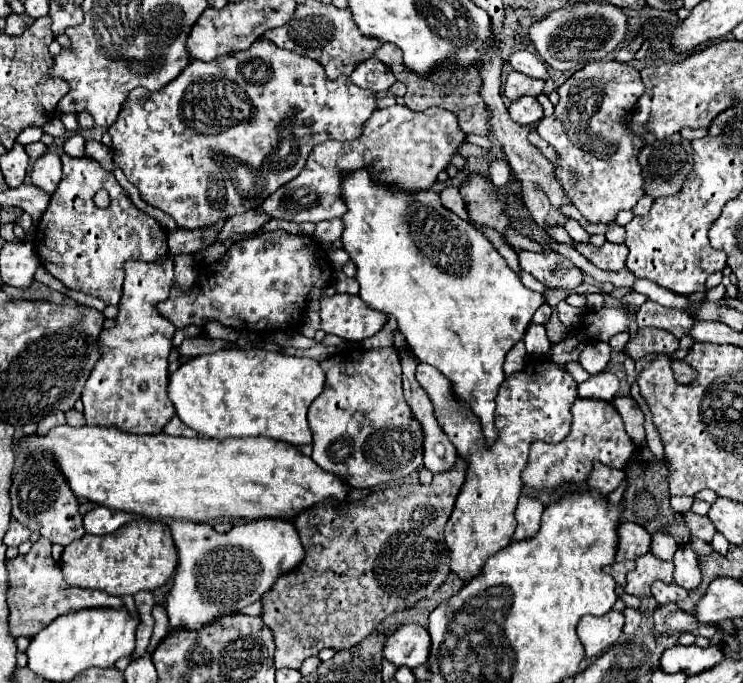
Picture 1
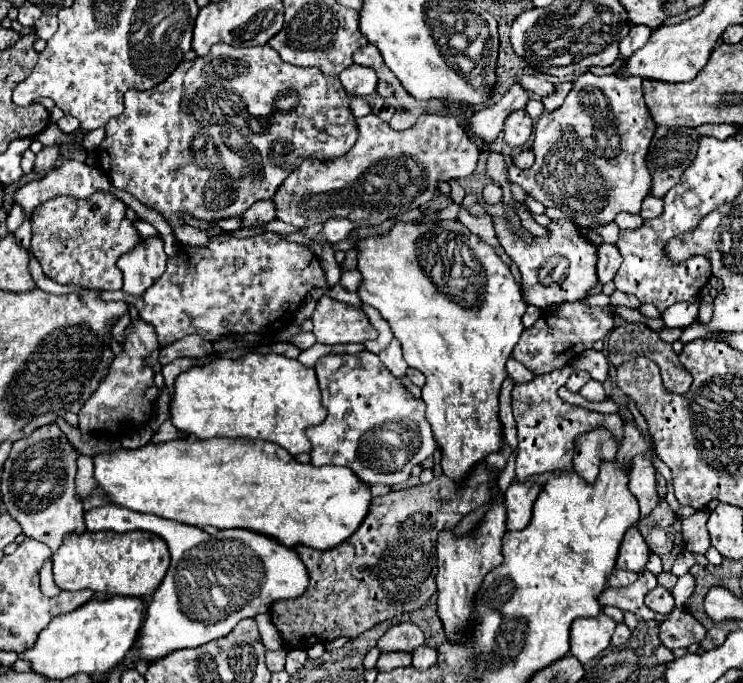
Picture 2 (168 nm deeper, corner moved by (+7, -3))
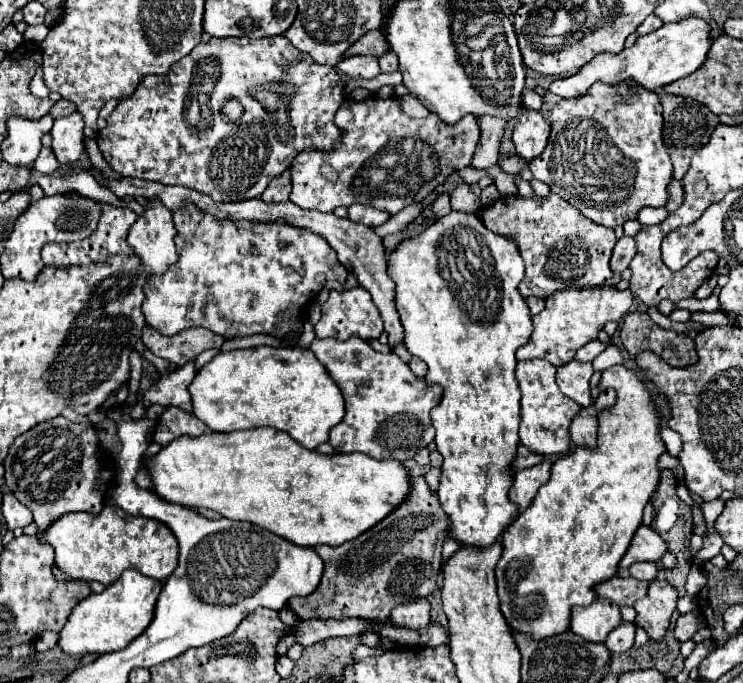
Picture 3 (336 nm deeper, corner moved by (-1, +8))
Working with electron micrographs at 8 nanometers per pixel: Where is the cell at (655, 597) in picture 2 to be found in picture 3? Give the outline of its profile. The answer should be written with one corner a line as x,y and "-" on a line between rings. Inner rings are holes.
654,580
648,586
648,594
634,604
638,628
644,628
652,642
660,642
670,626
670,616
676,610
676,588
666,580

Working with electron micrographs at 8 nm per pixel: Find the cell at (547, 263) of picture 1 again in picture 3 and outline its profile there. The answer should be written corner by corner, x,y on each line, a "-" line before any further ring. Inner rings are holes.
550,192
546,198
540,198
540,196
534,196
534,198
500,196
490,206
484,206
484,210
480,212
480,220
494,234
508,236
516,242
516,246
524,258
524,264
526,264
524,280
518,286
518,292
524,298
528,298
528,296
548,298
550,294
554,294
558,290
594,288
594,286
602,286
606,280
612,278
610,256
612,256
612,248
616,244
614,230
602,228
598,224
590,224
590,220
586,220
584,216
578,216
578,212
574,212
574,208
570,208
570,204
566,204
566,200
562,200
554,192

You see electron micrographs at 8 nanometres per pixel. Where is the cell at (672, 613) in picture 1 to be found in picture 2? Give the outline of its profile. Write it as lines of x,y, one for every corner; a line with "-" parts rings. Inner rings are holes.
676,607
666,617
666,621
660,623
658,637
664,647
678,649
688,647
692,643
702,643
702,639
706,637
706,629
686,609

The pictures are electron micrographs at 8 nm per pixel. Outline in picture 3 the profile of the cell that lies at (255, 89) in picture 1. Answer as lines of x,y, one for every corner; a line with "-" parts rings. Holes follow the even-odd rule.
268,36
262,40
248,40
248,38
210,38
208,42
200,42
190,56
184,56
176,64
170,66
168,74
164,76
146,76
142,84
134,90
132,96
118,102
118,106
112,110
112,114
106,118
106,128
98,132
98,148
104,156
104,160
122,176
128,178
140,178
140,180
152,180
162,182
168,186
184,186
202,194
208,194
216,202
238,202
238,200
250,200
260,198
260,194
266,190
266,186
286,168
290,168
292,160
306,148
314,150
330,150
334,140
340,136
340,128
332,122
336,110
340,108
344,100
344,82
336,74
332,66
320,66
304,52
298,52
290,40
284,36

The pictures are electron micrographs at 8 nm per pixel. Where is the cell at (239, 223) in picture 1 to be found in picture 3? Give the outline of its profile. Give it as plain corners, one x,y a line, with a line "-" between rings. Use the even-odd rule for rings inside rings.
290,170
282,172
276,180
270,182
270,188
266,188
266,192
262,194
264,202
286,202
292,190
292,178
290,178

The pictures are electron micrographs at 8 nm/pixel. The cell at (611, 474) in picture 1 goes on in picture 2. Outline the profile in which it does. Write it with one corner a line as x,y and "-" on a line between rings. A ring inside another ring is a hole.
590,431
578,439
578,449
574,453
574,471
586,481
594,483
600,473
602,461
612,461
616,457
616,443
606,431

